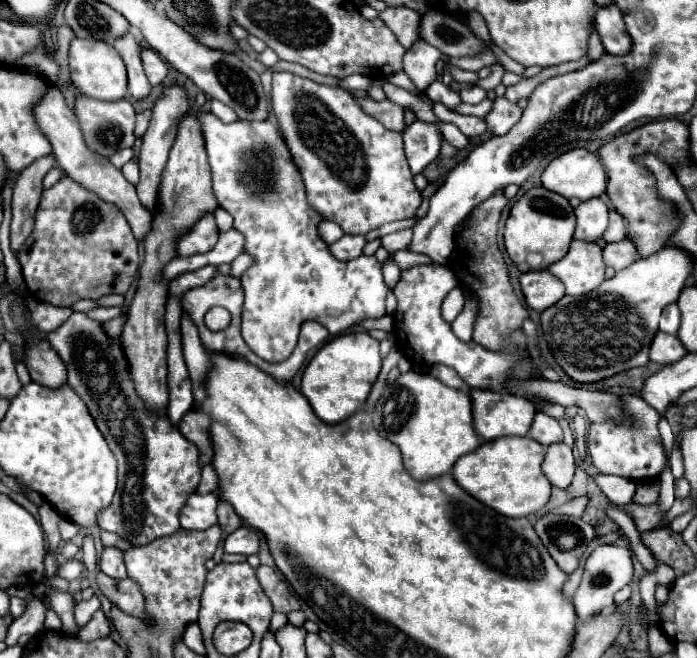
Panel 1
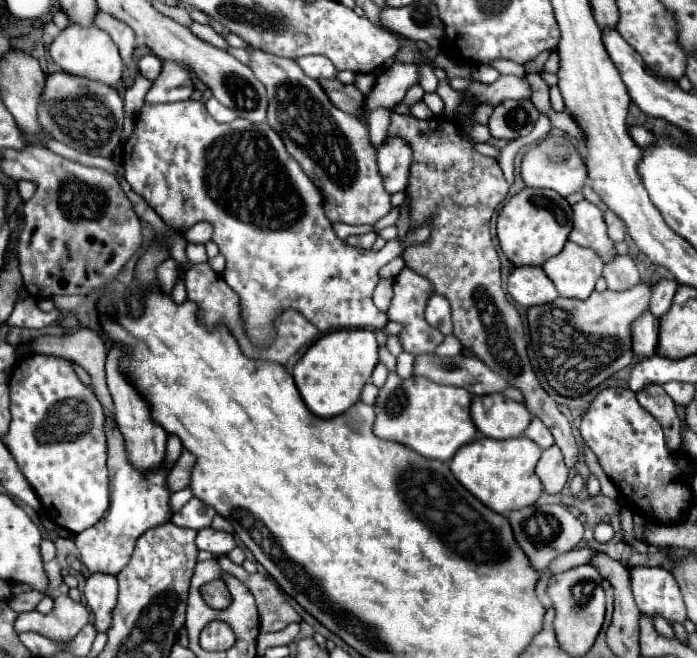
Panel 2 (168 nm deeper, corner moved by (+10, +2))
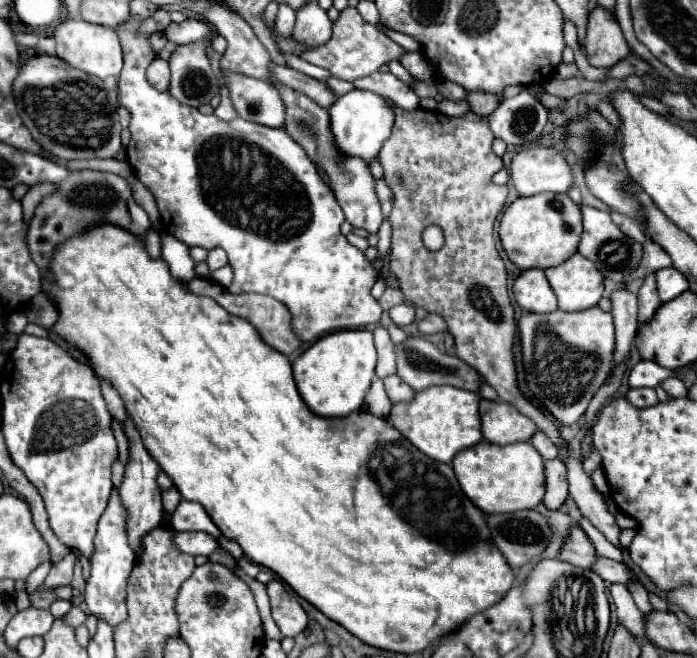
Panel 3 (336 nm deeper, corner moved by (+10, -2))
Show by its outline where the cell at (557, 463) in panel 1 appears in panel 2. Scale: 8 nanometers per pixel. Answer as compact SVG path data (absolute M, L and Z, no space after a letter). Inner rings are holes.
M557 446L543 450L537 462L537 476L547 494L559 494L565 488L569 480L569 468L565 466L561 450L557 450Z

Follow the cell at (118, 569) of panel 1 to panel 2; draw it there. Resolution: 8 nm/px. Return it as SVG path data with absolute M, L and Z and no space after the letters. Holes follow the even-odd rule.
M91 574L85 584L85 600L95 616L95 630L107 632L111 626L111 612L117 604L117 580L107 574Z

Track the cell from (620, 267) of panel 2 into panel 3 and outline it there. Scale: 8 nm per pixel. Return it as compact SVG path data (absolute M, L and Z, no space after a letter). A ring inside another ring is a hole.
M619 286L611 292L611 314L615 318L615 334L617 334L617 350L615 364L629 354L629 346L637 334L637 296L627 288Z

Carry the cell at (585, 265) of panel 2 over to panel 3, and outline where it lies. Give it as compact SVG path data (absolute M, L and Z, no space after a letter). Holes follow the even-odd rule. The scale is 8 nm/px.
M579 252L555 268L545 268L545 276L561 310L585 310L603 296L603 274Z

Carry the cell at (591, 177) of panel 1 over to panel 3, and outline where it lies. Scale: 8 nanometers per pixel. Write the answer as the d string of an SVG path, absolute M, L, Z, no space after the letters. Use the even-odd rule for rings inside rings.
M529 148L517 152L509 176L521 196L539 192L565 194L573 186L571 160L557 148Z

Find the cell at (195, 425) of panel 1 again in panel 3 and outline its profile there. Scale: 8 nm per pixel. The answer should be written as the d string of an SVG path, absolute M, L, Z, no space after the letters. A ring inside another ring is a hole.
M177 488L165 490L165 492L163 492L163 508L165 508L165 512L167 512L167 514L173 514L173 510L175 510L177 504L179 504L179 500L181 500L181 494L177 492Z

